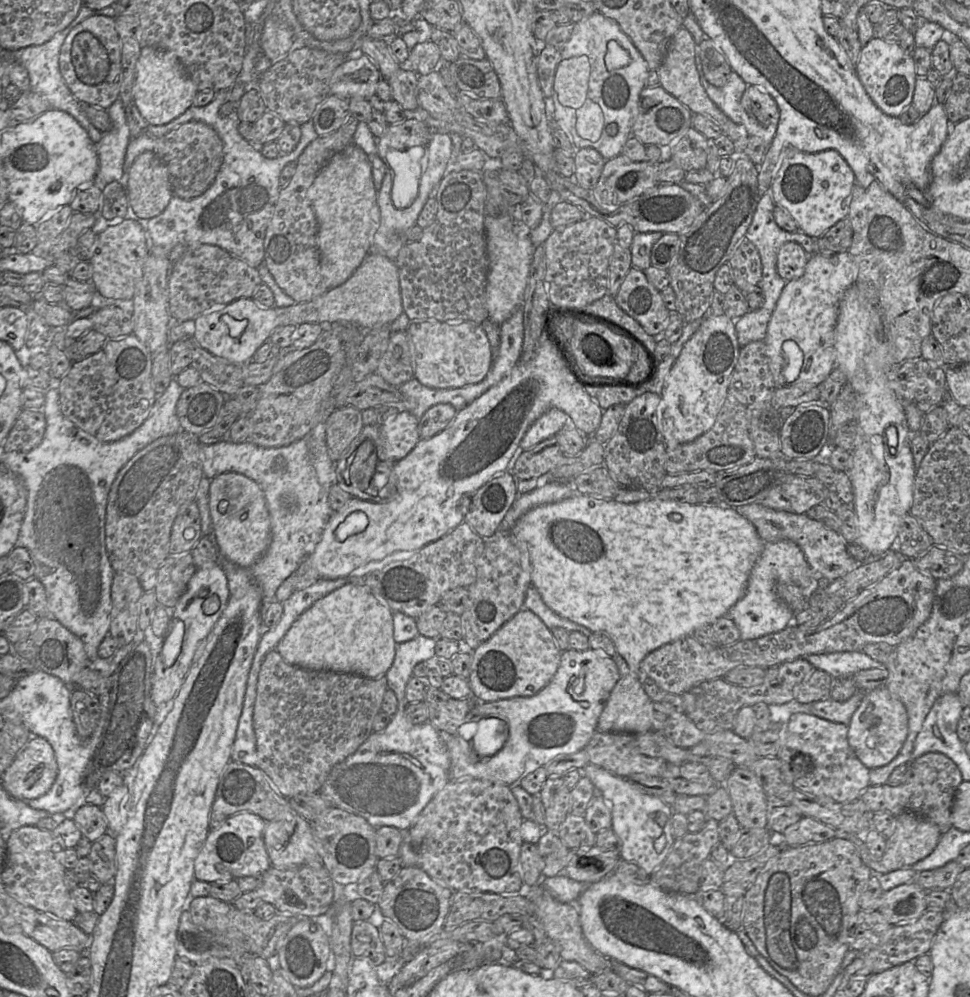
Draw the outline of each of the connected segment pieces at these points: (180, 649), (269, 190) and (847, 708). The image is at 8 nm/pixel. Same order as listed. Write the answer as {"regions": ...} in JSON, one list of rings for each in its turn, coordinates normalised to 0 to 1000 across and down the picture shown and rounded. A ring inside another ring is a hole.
{"regions":[[[[227,566],[203,571],[192,592],[175,613],[175,624],[160,658],[157,675],[156,700],[164,710],[171,704],[178,704],[192,677],[194,676],[204,649],[213,641],[221,627],[228,619],[237,600],[234,580]],[[218,598],[226,601],[226,610],[218,617],[211,617],[208,612],[210,603]]],[[[267,19],[265,23],[254,24],[254,52],[244,82],[235,90],[225,91],[222,99],[214,105],[198,105],[188,115],[166,126],[155,125],[140,105],[135,105],[135,113],[142,126],[156,137],[166,138],[190,123],[207,121],[218,126],[230,142],[230,163],[218,187],[199,200],[188,200],[178,196],[172,209],[165,216],[153,221],[152,236],[157,245],[156,256],[170,258],[184,245],[193,246],[195,249],[216,245],[233,251],[262,269],[266,269],[272,261],[272,241],[288,199],[290,172],[296,164],[305,162],[313,149],[329,136],[319,120],[310,125],[310,138],[301,152],[276,159],[269,154],[266,146],[248,136],[243,111],[235,117],[228,117],[226,114],[227,107],[233,100],[247,101],[255,89],[264,86],[266,77],[281,64],[268,46],[271,22],[272,20]]],[[[885,692],[873,703],[863,704],[858,700],[836,704],[833,706],[823,705],[816,702],[805,707],[804,719],[811,724],[813,719],[820,715],[831,715],[854,723],[875,727],[877,720],[885,710],[893,692]]]]}

